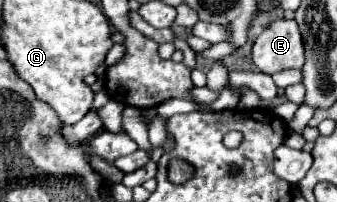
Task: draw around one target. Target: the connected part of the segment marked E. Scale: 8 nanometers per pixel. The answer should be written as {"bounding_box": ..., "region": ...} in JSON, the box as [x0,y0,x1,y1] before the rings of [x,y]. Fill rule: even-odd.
{"bounding_box":[253,19,303,75],"region":[[[293,19],[275,21],[257,37],[253,45],[253,63],[267,75],[285,69],[301,69],[303,39]]]}

